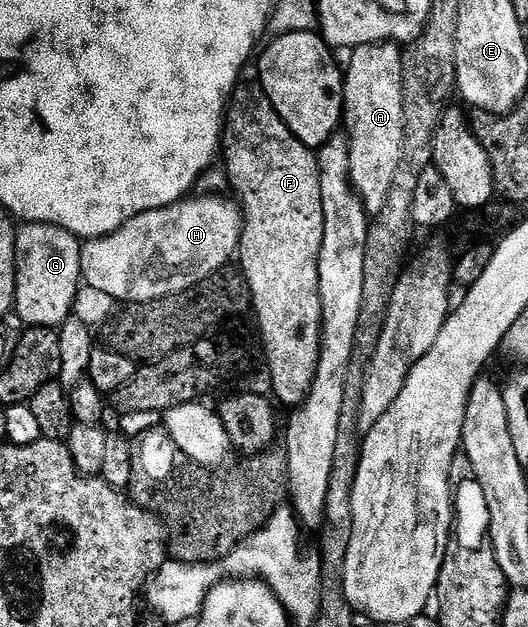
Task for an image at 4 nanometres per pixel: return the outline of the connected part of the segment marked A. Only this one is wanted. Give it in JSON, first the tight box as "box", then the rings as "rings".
{"box":[343,41,404,215],"rings":[[[382,41],[375,43],[367,43],[364,46],[358,46],[353,50],[355,59],[351,62],[351,74],[346,75],[343,83],[343,100],[345,103],[345,118],[349,123],[352,122],[351,128],[349,127],[349,135],[351,139],[351,176],[358,179],[359,187],[362,187],[362,196],[364,197],[364,204],[372,215],[381,212],[381,206],[386,201],[386,196],[389,193],[389,187],[392,185],[393,175],[396,171],[396,165],[399,162],[399,138],[403,138],[403,116],[404,105],[402,104],[402,54],[401,46],[396,41]]]}

